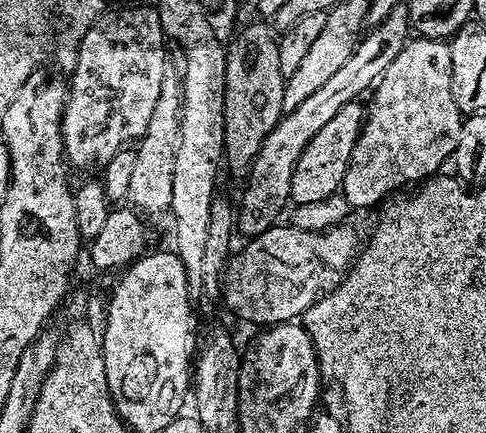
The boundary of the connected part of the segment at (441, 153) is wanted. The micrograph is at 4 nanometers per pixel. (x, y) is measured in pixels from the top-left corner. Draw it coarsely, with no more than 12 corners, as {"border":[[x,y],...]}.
{"border":[[413,36],[373,86],[359,148],[421,132],[443,166],[464,115],[452,48]]}

